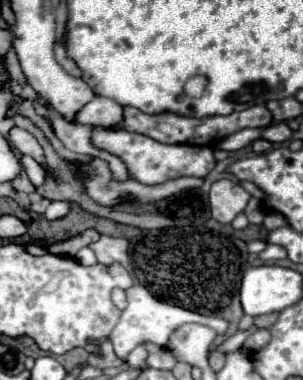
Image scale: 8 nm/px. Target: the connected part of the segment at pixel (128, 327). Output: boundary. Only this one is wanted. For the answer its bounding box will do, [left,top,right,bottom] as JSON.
[110,285,228,361]

